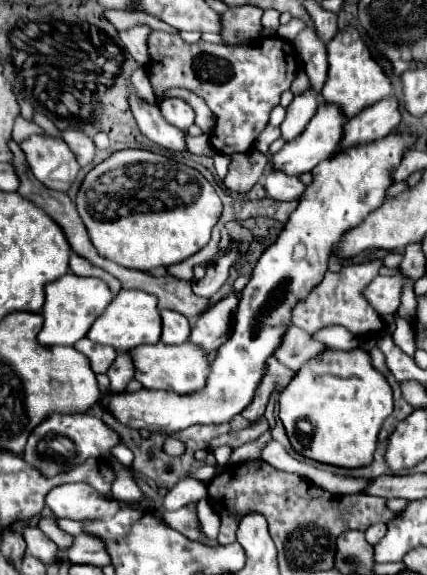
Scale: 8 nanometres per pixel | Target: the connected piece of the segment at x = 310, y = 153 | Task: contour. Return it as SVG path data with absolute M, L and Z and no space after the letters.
M320 101L318 109L316 109L316 115L306 125L304 133L300 137L296 137L294 141L288 141L282 147L282 151L272 155L274 169L278 169L278 171L282 171L286 175L302 175L302 173L312 171L320 161L334 155L336 149L340 147L340 141L342 141L342 135L344 135L344 121L346 121L346 115L340 111L338 105Z

